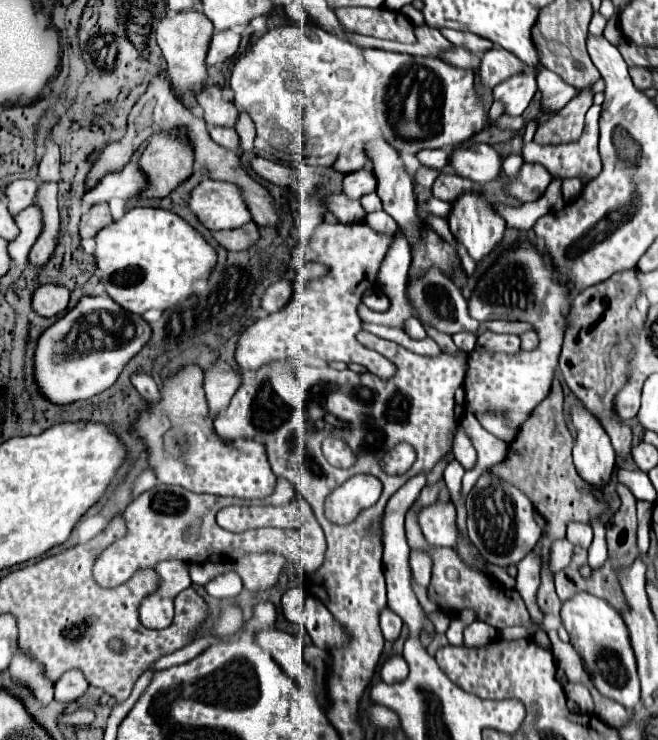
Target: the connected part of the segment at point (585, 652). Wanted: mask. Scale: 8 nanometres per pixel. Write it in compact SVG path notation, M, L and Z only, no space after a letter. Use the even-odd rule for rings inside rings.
M577 592L577 596L563 602L561 620L599 694L619 702L627 710L633 710L633 706L639 704L639 678L635 656L629 644L629 634L621 614L613 610L607 600L597 598L589 592Z

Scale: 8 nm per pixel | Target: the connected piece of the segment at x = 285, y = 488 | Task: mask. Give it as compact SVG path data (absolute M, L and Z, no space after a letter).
M277 480L277 488L275 492L265 498L265 500L257 500L255 504L263 504L263 506L281 506L281 504L289 504L295 498L295 490L289 486L289 482L285 480Z

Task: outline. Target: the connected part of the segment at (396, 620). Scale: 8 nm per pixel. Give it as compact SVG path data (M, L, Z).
M385 608L385 612L381 612L379 616L379 624L381 624L381 632L385 636L385 640L397 640L399 632L401 632L401 626L403 626L403 620L391 610L391 608Z

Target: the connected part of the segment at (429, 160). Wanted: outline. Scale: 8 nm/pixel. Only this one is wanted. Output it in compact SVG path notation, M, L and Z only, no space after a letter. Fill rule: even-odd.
M421 150L417 152L417 158L423 166L445 170L451 162L451 152L449 150Z

